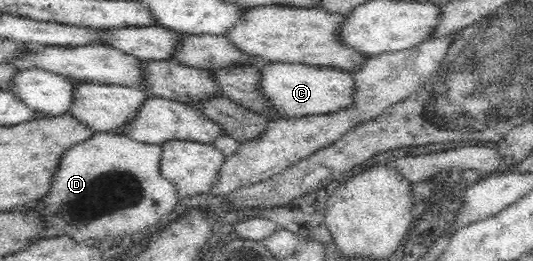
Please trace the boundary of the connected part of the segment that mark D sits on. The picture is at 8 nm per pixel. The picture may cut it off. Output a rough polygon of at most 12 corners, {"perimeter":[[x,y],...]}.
{"perimeter":[[96,132],[64,152],[49,228],[143,233],[180,200],[161,144]]}

